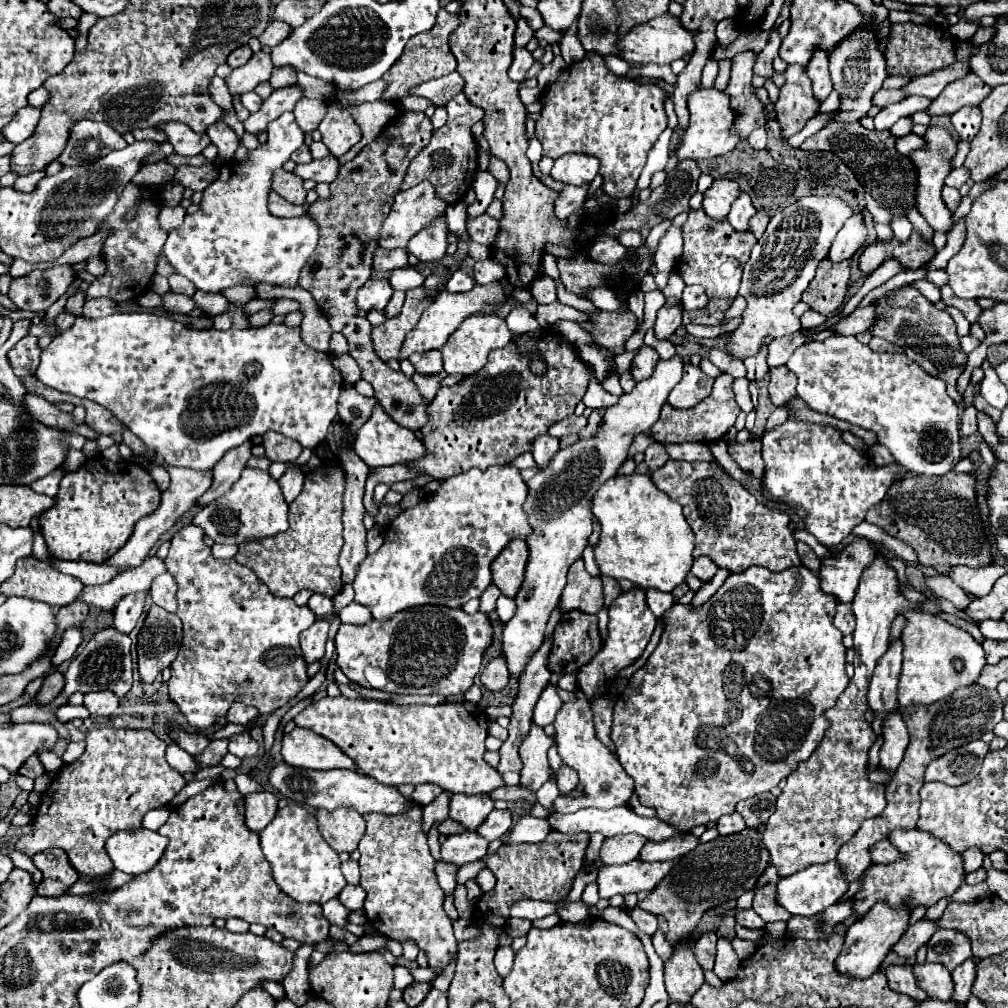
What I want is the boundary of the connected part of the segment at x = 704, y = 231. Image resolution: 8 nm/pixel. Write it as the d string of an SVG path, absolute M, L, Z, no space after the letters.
M702 208L690 210L690 216L684 224L684 252L676 264L676 272L682 276L684 284L700 284L708 298L712 296L732 296L736 298L742 266L750 258L750 250L756 244L756 238L750 232L734 232L728 220L716 222Z

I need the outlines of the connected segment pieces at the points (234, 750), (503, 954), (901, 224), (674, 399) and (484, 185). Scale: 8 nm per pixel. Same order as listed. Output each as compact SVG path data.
M240 734L240 736L228 738L228 752L230 754L246 758L246 756L254 756L256 750L258 750L258 742L254 742L250 738L250 734Z
M498 948L498 950L496 950L494 964L496 964L496 970L498 970L498 974L500 974L502 978L510 972L512 962L514 962L514 952L512 952L512 948Z
M896 216L896 220L890 222L890 228L894 230L894 236L902 242L906 242L910 238L910 232L912 232L912 224L908 222L908 218L904 216Z
M690 362L684 364L684 376L682 380L672 388L668 402L674 408L692 408L712 392L714 378L706 376L698 366L692 366Z
M476 172L474 180L474 192L476 192L476 202L468 206L468 218L476 218L486 212L490 202L494 200L494 190L498 186L498 180L490 172Z

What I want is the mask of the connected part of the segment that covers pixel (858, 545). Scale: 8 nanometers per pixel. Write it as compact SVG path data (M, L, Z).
M854 538L840 554L828 556L820 566L820 588L836 596L838 602L850 604L856 594L860 574L876 558L876 548L868 538Z

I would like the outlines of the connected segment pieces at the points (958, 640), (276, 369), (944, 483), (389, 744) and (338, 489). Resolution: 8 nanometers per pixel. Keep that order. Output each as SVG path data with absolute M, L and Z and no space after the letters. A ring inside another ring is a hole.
M906 608L898 614L906 618L900 638L904 644L904 662L898 688L898 700L902 708L910 704L934 704L950 696L956 688L974 684L978 680L986 664L986 656L982 646L966 630L918 608Z
M122 312L118 316L106 316L106 318L100 318L100 320L84 320L82 316L76 318L70 332L54 336L50 346L42 350L42 364L36 370L36 378L42 380L42 384L48 386L48 388L98 402L104 408L108 408L148 448L156 450L156 458L154 460L148 458L152 464L182 466L182 468L192 468L196 472L214 470L218 460L230 448L240 446L242 442L250 440L252 436L266 434L268 430L274 430L274 432L280 432L288 438L294 438L304 448L318 446L326 438L328 428L330 428L330 424L334 422L334 418L338 414L338 396L340 396L340 390L342 390L342 384L344 384L340 372L332 364L332 354L330 352L316 352L314 348L306 346L302 336L300 336L300 328L290 328L286 324L270 322L262 328L246 328L246 330L226 330L226 332L214 330L214 328L212 330L194 330L194 328L188 328L188 326L172 320L172 318L162 318L162 316L154 316L154 314L140 314L140 312Z
M948 472L938 480L930 480L926 486L922 486L922 476L904 478L888 490L888 496L880 504L866 512L864 520L910 544L918 552L920 564L932 566L944 576L948 576L952 566L982 568L994 562L976 504L976 476L972 474Z
M344 696L322 698L312 706L294 716L296 726L308 728L342 748L356 764L358 770L380 784L400 786L400 784L436 784L446 792L464 792L464 794L490 794L496 788L504 786L504 780L496 768L484 762L484 740L488 736L488 716L482 706L472 702L444 702L436 706L392 706L378 700L350 700Z
M322 466L310 470L304 480L300 496L290 504L290 528L280 536L264 540L248 540L238 546L236 562L252 568L266 586L282 598L292 598L296 592L308 588L328 598L342 590L338 556L342 540L342 496L344 474L338 466Z

